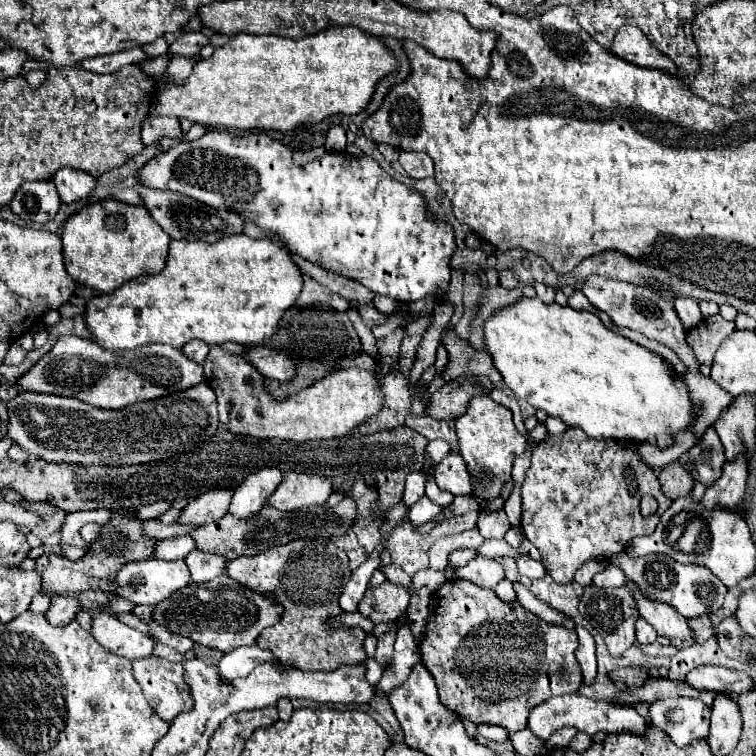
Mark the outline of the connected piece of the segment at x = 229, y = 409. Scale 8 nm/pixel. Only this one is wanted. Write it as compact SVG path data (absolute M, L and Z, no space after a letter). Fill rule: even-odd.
M211 346L205 362L205 380L215 390L219 402L219 420L233 434L253 438L281 438L291 442L329 440L349 436L351 428L377 414L383 406L383 392L375 376L363 368L351 366L327 374L303 392L285 400L275 400L265 392L265 378L253 370L245 356L235 356L223 346Z

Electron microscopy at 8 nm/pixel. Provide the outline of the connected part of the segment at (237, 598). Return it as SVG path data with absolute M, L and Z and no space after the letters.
M217 576L217 580L191 582L189 588L173 592L169 600L155 604L151 620L155 620L173 634L181 634L195 640L197 644L221 652L231 652L239 646L253 646L261 630L273 626L279 620L281 610L283 608L277 606L273 600L251 592L229 576Z

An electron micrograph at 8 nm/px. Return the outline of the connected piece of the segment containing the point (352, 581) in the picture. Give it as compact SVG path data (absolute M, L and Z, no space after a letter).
M371 552L367 562L363 562L359 568L355 568L351 572L351 578L345 584L345 590L341 592L341 598L339 598L339 606L345 612L357 612L357 602L363 598L363 594L367 590L367 584L369 584L369 578L371 578L373 570L379 568L379 562L381 562L379 554Z

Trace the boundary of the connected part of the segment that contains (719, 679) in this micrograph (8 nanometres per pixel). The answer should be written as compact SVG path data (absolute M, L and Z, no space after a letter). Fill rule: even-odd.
M701 666L697 670L691 670L685 676L685 682L693 684L699 690L719 690L733 694L745 694L755 688L755 680L749 674L719 666Z

